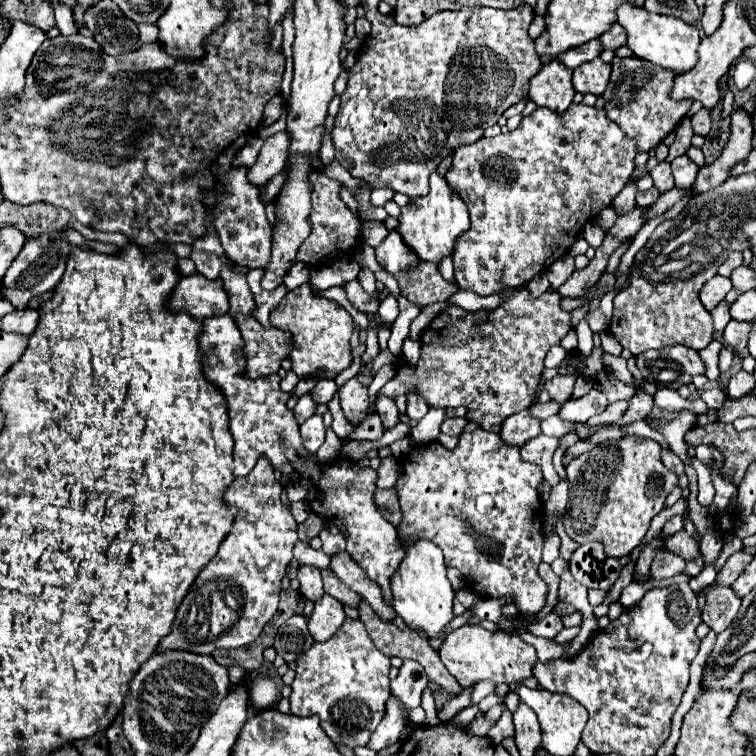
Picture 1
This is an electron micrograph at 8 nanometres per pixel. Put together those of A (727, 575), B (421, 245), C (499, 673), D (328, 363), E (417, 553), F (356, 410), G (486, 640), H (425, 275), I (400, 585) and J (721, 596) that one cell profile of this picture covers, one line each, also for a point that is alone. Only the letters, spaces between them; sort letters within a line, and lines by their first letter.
A
B
C G
D
E I
F
H
J

